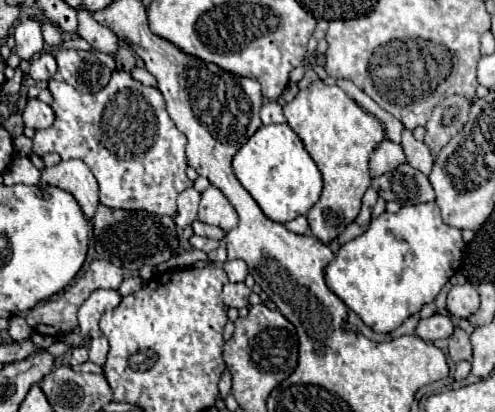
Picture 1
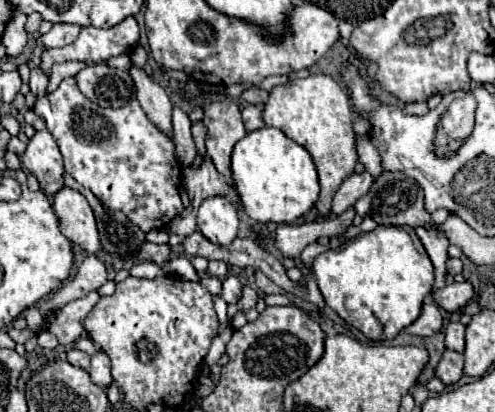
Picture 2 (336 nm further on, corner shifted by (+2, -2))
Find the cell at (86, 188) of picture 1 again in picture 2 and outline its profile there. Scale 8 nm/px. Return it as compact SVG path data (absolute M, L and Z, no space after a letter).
M62 188L54 194L52 206L60 220L62 234L72 244L82 246L90 254L96 254L100 250L100 234L88 200L78 190Z

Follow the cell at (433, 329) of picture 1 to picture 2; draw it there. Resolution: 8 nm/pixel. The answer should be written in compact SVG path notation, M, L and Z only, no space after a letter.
M426 298L422 306L422 314L406 328L408 334L416 336L434 336L442 330L442 314L440 308L432 302L432 298Z

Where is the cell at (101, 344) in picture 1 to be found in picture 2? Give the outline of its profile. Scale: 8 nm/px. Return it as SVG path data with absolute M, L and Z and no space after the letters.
M100 350L96 352L96 356L92 358L92 366L90 366L90 378L96 386L100 388L108 388L112 384L112 374L110 374L110 358Z

